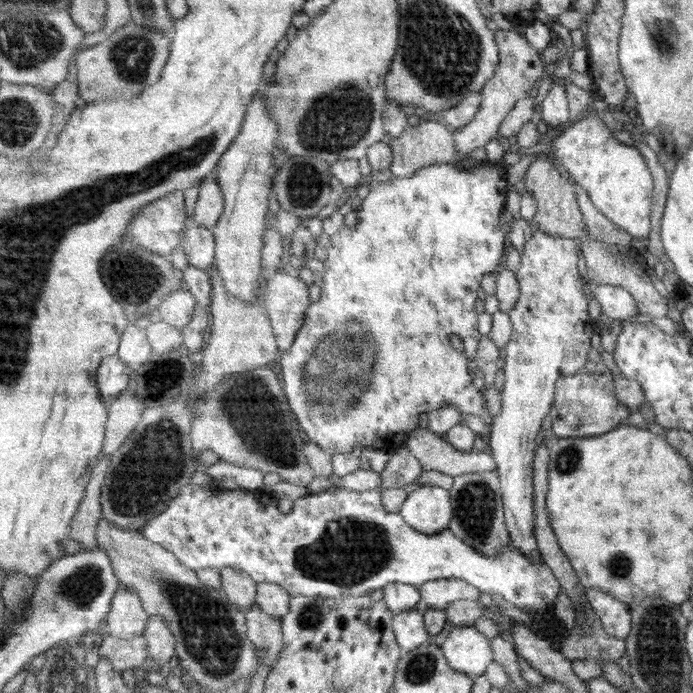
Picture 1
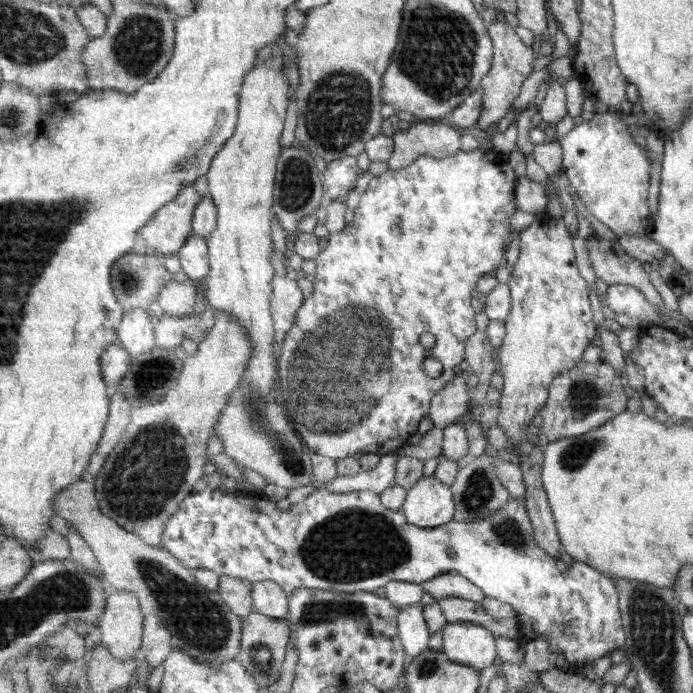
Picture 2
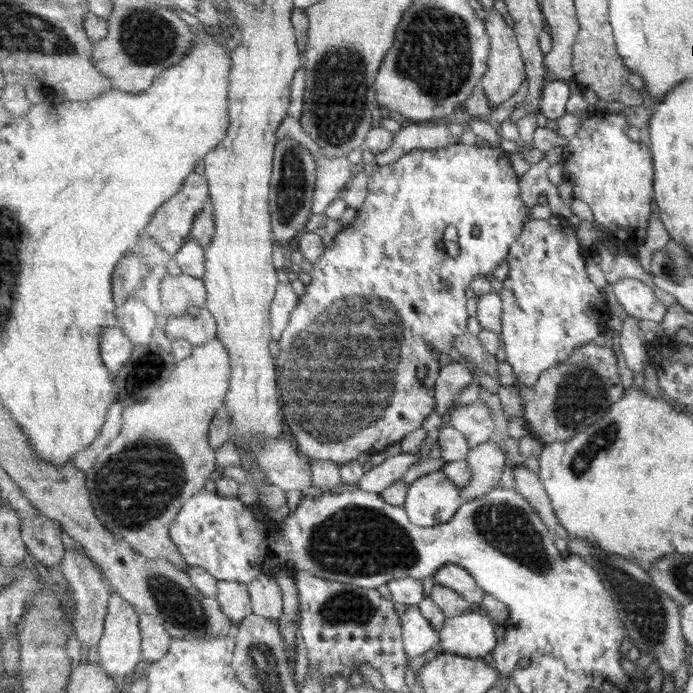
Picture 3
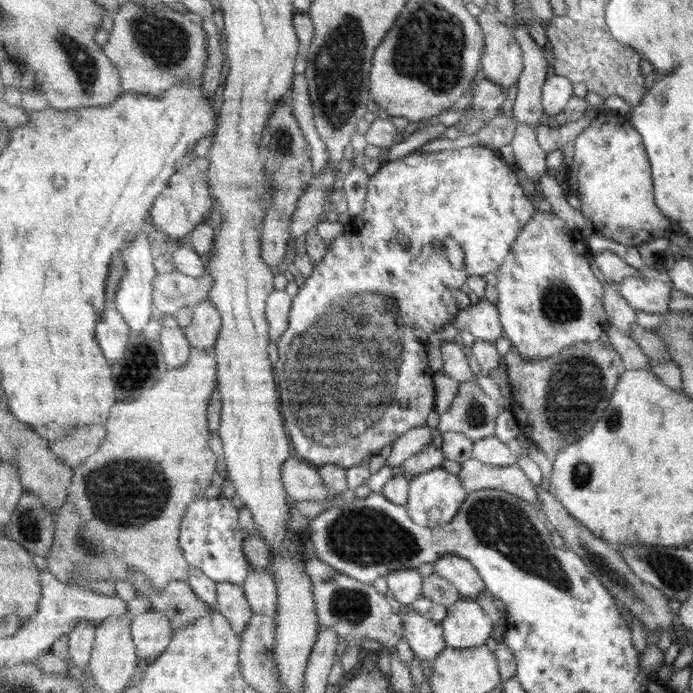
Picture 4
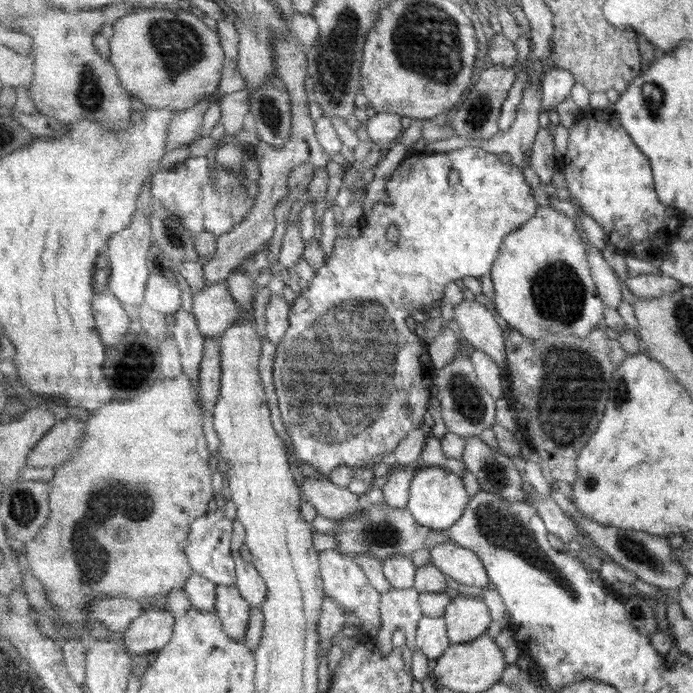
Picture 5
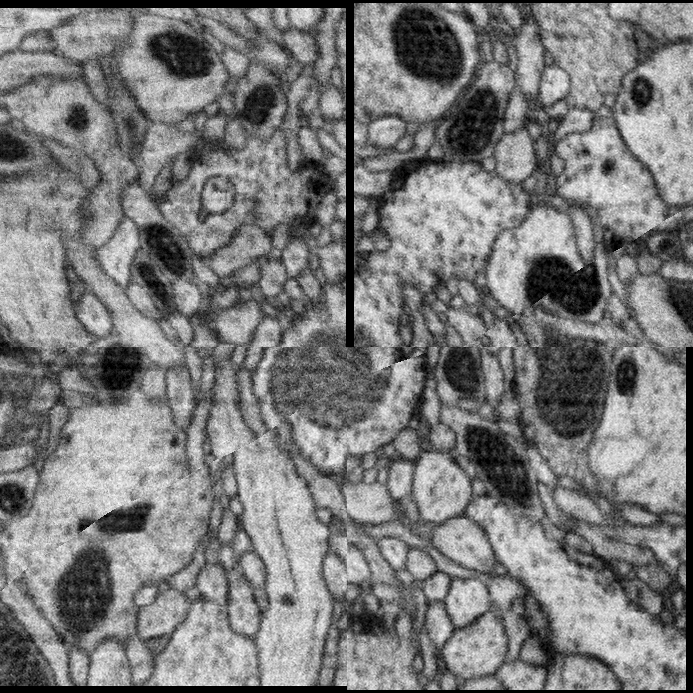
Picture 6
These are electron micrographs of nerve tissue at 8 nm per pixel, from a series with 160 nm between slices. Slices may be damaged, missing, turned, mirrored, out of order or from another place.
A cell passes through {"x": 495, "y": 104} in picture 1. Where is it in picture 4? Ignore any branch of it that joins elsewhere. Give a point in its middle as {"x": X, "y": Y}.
{"x": 503, "y": 63}

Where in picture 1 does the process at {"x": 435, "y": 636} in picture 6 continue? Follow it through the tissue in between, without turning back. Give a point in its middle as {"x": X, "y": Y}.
{"x": 411, "y": 630}

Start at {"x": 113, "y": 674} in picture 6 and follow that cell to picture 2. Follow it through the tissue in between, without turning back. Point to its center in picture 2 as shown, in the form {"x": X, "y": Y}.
{"x": 122, "y": 626}

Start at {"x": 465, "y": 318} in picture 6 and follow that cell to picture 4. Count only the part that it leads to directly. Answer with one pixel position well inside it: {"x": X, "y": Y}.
{"x": 483, "y": 320}

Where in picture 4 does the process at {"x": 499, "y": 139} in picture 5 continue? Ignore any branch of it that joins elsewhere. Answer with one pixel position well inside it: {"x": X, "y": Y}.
{"x": 530, "y": 99}

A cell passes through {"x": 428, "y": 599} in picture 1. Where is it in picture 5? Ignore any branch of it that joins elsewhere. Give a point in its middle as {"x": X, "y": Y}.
{"x": 463, "y": 565}

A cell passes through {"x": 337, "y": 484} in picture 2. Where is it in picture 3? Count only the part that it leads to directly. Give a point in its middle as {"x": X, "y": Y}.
{"x": 378, "y": 480}

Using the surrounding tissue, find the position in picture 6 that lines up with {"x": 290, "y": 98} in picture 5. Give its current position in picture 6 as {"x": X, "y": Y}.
{"x": 280, "y": 111}

